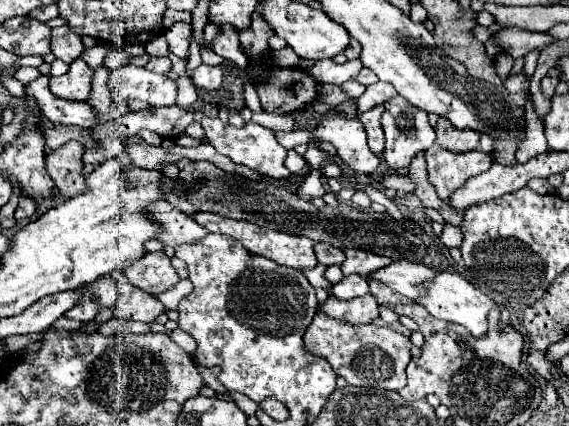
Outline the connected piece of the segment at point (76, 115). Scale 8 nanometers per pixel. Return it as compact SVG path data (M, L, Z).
M41 75L24 88L26 94L34 94L40 112L54 124L82 126L86 130L98 126L98 114L88 102L70 102L56 98L49 90L49 76Z

